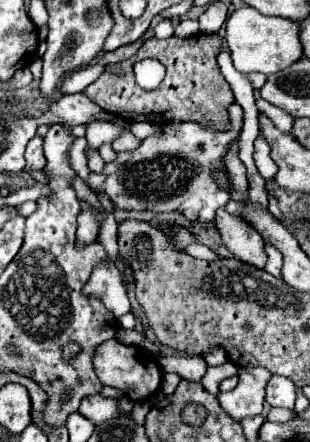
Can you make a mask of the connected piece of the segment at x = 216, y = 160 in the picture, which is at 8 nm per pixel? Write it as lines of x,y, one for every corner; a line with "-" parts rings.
239,104
229,106
231,128
225,134
203,130
199,124
179,124
175,132
155,132
141,140
135,152
119,152
117,158
95,174
89,174
89,188
95,194
105,192
113,206
135,212
179,212
191,222
211,222
215,210
223,208
231,198
225,188
215,180
215,172
225,172
223,162
227,148
235,142
243,128
243,110

